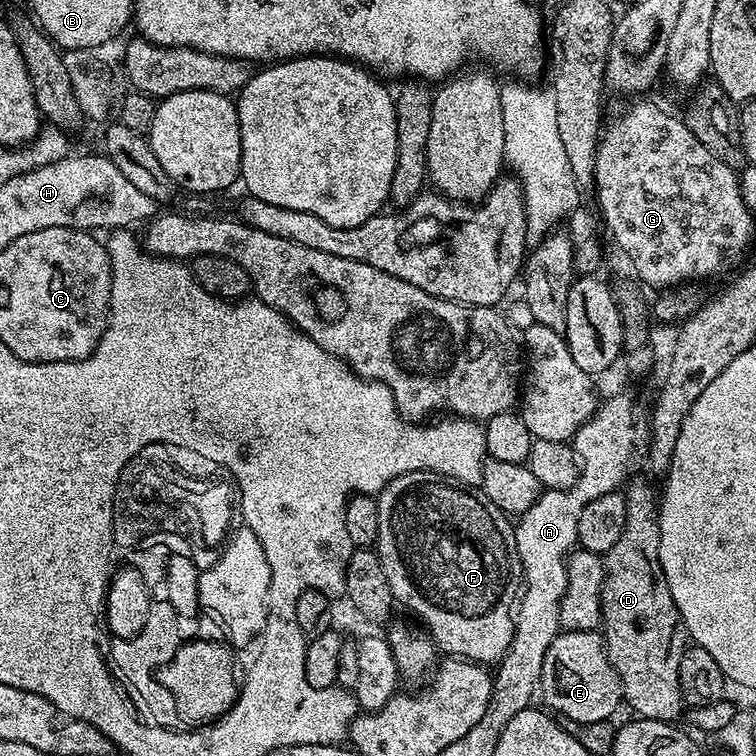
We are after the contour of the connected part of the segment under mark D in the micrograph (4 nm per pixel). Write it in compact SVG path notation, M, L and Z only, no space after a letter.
M635 480L627 485L624 492L626 526L622 538L618 538L603 557L604 585L600 609L604 648L620 679L623 703L627 707L629 704L637 717L676 722L680 711L682 716L686 708L684 696L680 693L680 663L686 647L686 633L658 558L658 492L646 481Z

